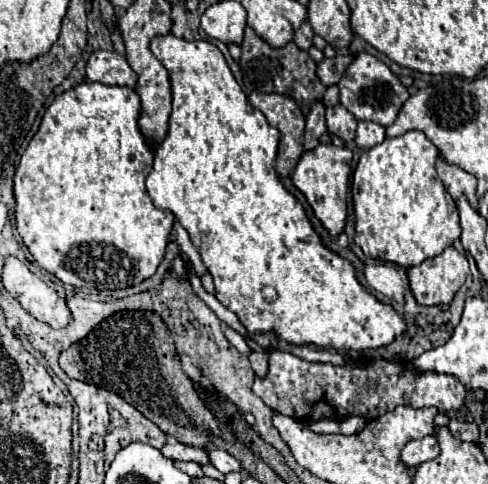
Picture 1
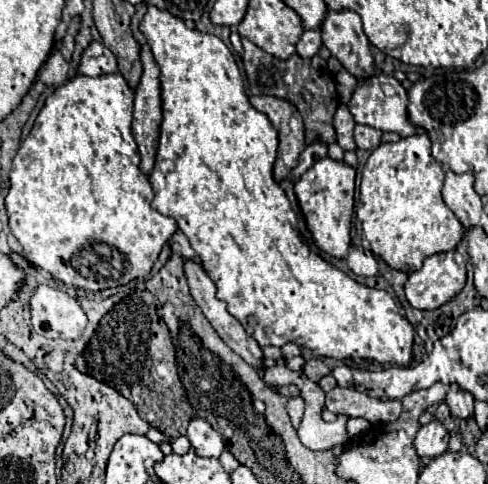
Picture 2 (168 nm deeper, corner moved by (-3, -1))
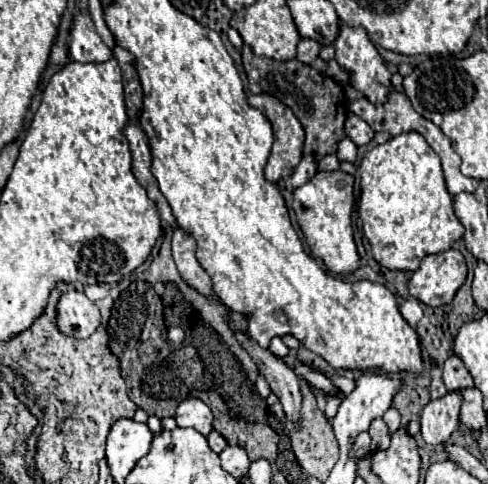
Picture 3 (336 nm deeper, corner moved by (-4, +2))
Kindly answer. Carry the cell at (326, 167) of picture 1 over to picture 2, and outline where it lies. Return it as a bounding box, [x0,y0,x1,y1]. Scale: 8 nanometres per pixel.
[295,158,355,258]

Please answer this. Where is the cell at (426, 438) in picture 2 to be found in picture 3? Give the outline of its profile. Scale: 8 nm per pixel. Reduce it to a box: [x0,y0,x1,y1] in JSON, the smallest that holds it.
[420,391,460,445]

